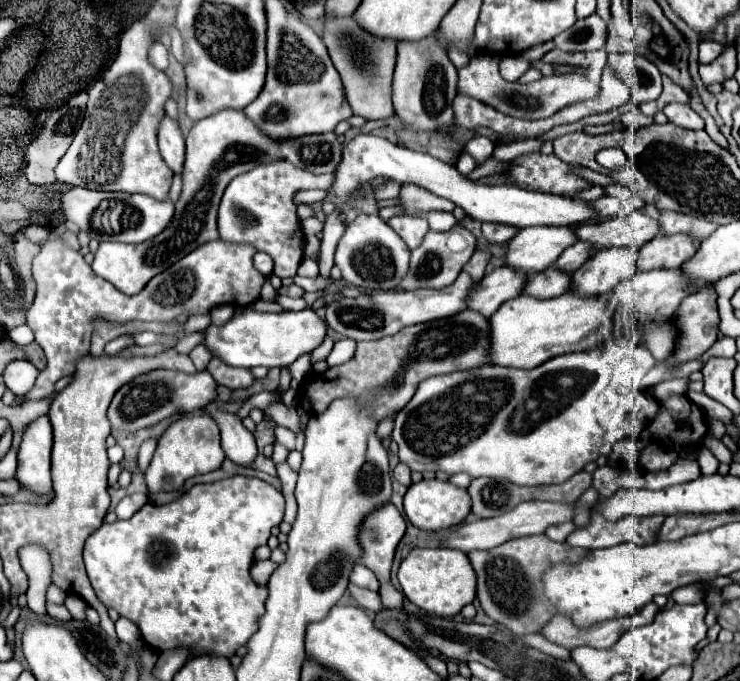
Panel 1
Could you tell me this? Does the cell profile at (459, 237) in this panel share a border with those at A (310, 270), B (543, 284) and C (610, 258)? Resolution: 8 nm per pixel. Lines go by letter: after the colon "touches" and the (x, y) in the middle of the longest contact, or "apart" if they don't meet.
A: apart
B: apart
C: apart

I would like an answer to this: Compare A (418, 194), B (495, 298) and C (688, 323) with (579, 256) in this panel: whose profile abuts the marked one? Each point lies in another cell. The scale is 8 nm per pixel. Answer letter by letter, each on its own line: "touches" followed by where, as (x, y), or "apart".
A: apart
B: apart
C: apart

